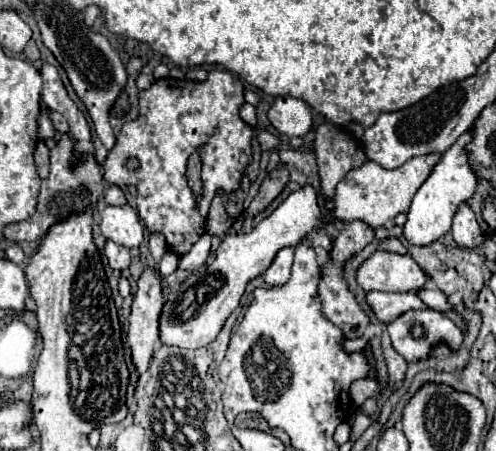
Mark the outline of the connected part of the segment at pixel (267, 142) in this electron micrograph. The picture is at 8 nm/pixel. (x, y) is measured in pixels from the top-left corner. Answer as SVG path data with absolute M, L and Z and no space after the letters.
M260 132L258 134L258 142L262 146L262 150L274 150L278 144L280 144L280 138L270 134L270 132Z

